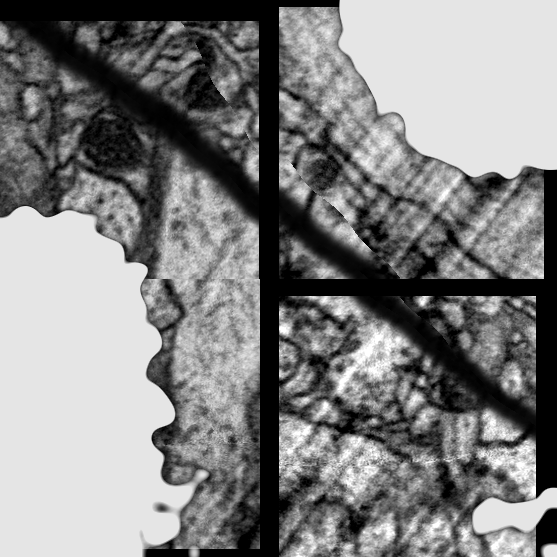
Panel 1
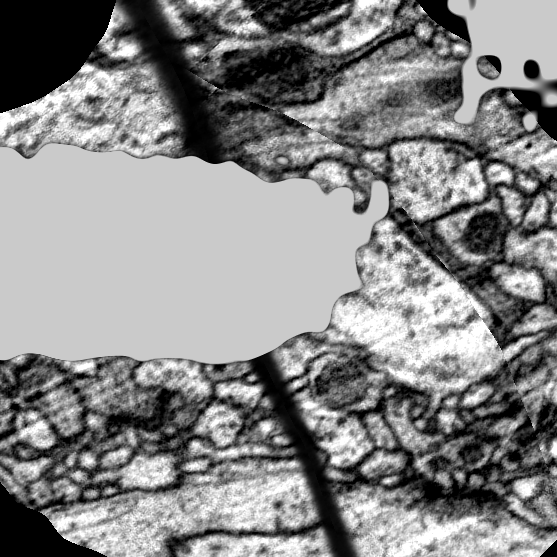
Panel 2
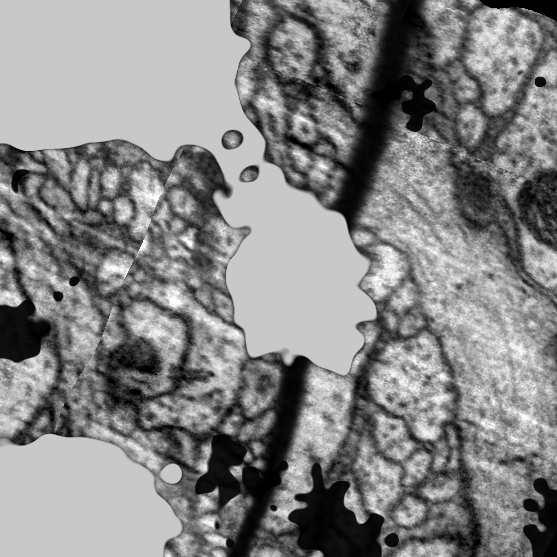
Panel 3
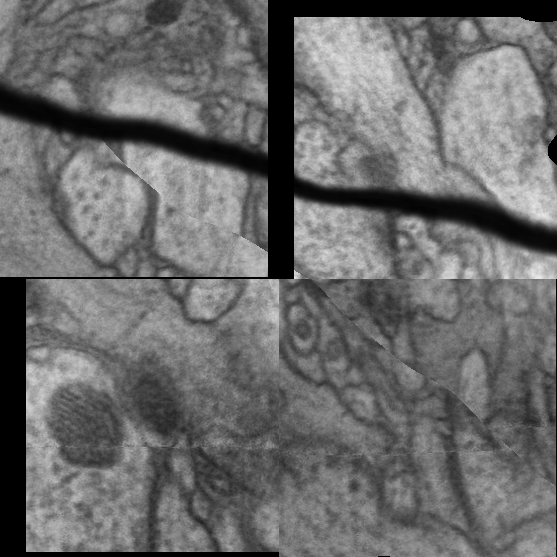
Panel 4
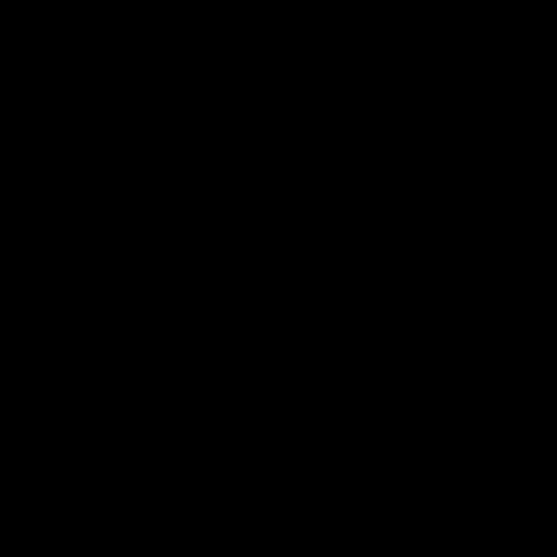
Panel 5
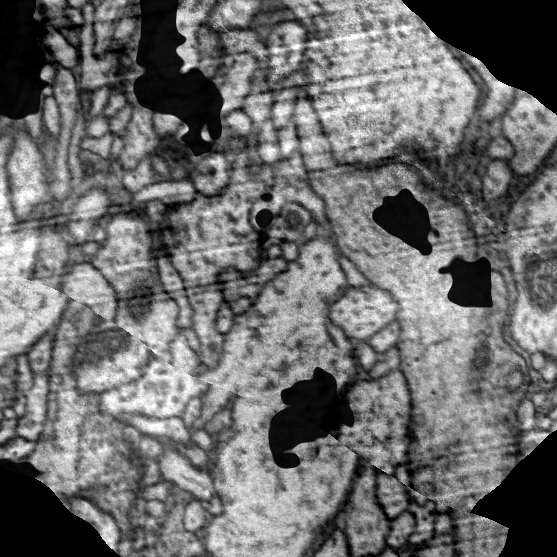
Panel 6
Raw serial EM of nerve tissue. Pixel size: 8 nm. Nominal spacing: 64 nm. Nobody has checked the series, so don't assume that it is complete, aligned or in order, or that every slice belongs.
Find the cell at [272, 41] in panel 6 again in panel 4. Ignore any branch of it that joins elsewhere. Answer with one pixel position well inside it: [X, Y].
[398, 487]

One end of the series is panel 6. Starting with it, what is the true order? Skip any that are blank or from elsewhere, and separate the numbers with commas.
6, 3, 4, 2, 1

